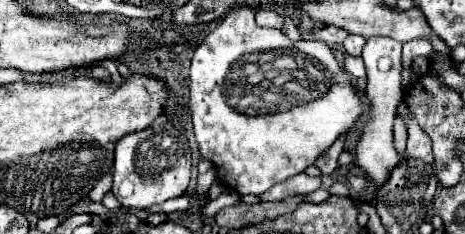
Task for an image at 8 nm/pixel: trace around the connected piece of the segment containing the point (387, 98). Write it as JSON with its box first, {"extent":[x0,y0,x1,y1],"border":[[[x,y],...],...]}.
{"extent":[356,38,404,188],"border":[[[390,38],[368,40],[364,46],[364,52],[362,52],[362,60],[368,70],[366,96],[370,100],[370,110],[368,110],[370,122],[366,124],[366,128],[358,140],[356,156],[358,156],[358,164],[364,168],[364,172],[368,174],[374,188],[380,188],[384,184],[386,176],[390,176],[394,164],[398,164],[398,160],[400,160],[394,150],[394,144],[392,144],[392,122],[396,118],[398,104],[404,96],[402,82],[400,82],[400,72],[402,72],[400,52],[402,52],[402,44],[396,40],[390,40]]]}

